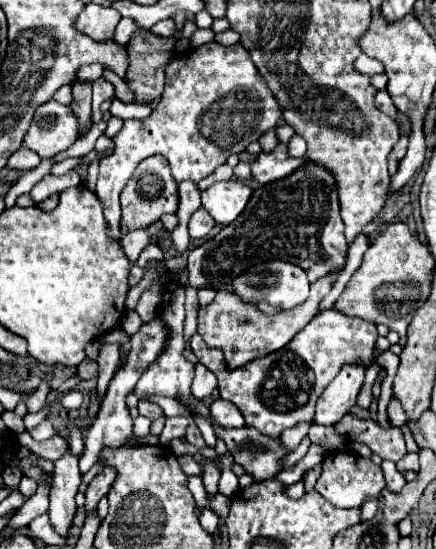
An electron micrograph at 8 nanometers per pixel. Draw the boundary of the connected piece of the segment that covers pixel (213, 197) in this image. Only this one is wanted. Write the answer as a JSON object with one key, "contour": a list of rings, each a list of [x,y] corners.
{"contour":[[[239,180],[217,182],[211,184],[209,190],[201,192],[203,208],[221,226],[231,224],[243,212],[245,204],[249,202],[249,196],[251,196],[251,188]]]}

